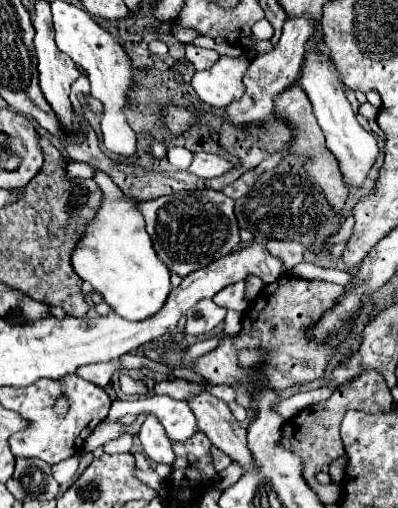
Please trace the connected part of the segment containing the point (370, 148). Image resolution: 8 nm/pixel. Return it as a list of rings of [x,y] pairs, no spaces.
[[[320,39],[310,41],[310,47],[304,55],[304,65],[300,69],[298,85],[308,95],[312,109],[314,109],[314,115],[318,119],[318,125],[322,127],[322,131],[326,135],[326,145],[336,155],[344,177],[348,179],[350,185],[362,185],[362,181],[366,179],[366,175],[368,175],[368,171],[374,165],[374,159],[378,155],[376,137],[370,135],[366,129],[362,129],[362,125],[358,123],[356,113],[352,111],[352,105],[346,97],[342,79],[338,77],[338,73],[332,73],[330,53],[322,45]]]

